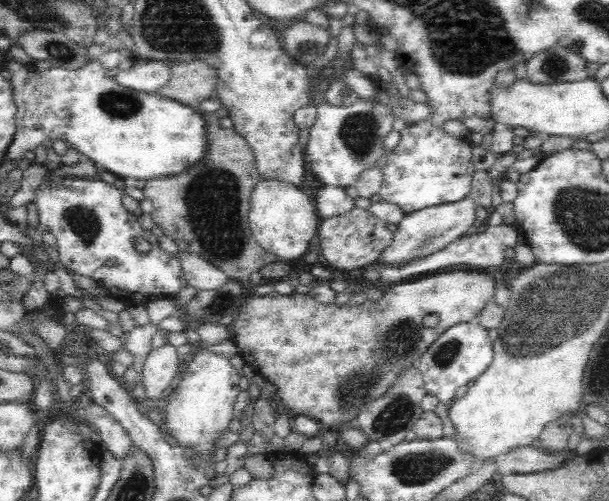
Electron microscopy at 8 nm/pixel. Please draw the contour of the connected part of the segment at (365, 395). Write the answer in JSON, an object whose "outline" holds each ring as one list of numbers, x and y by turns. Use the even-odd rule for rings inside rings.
{"outline":[[456,270,456,272,446,272,446,274,430,275,417,281,392,284,389,287,383,287,383,292,384,297,377,302,370,302,367,299,357,299,341,307,338,307,334,303,320,304,311,295,301,295,295,292,290,296,280,296,273,291,269,296,247,298,234,315,230,338,236,344,237,354,244,360,244,364,252,366,256,374,278,388,277,396,279,396,279,399,286,406,287,410,292,409,292,412,296,412,296,414,309,416,316,419,320,425,328,427,334,426,334,424,355,421,358,408,364,402,382,396,390,388,390,384,398,378,400,372,406,366,413,364,414,360,420,357,423,352,426,352,428,346,436,340,437,336,440,336,441,332,448,330,448,328,455,324,475,321,485,307,485,304,495,296,495,281,494,277,485,272],[434,312,440,315,439,324,435,328,428,328,422,325,422,318,426,314,434,314]]}

